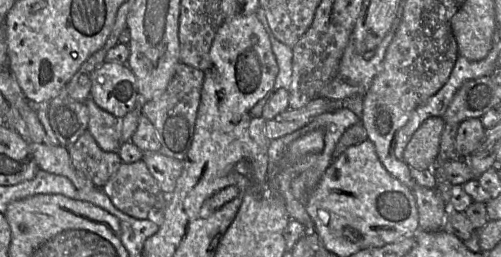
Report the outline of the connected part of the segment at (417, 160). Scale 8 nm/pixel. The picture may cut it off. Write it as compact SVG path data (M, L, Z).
M432 116L414 132L403 152L403 160L410 168L431 169L438 157L444 125L442 117Z

